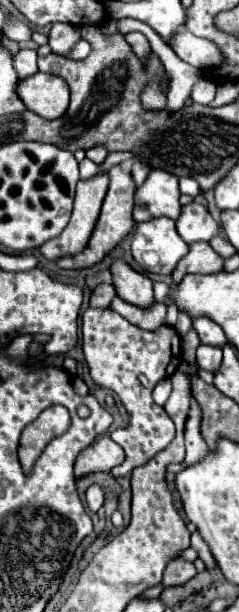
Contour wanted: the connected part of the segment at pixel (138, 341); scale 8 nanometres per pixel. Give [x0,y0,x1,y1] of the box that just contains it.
[83,308,181,478]

